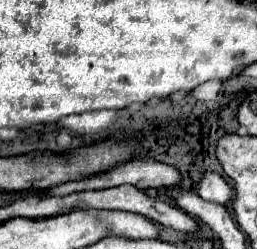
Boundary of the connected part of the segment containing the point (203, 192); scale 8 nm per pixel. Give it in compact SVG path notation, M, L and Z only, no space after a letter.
M204 172L204 176L198 182L198 196L208 200L208 202L218 202L218 204L228 204L232 198L232 190L228 182L214 172Z

